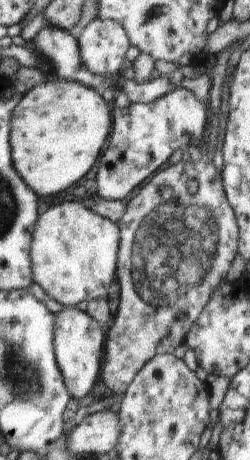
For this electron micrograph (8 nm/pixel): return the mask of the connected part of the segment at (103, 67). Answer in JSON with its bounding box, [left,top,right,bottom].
[77,17,129,76]

